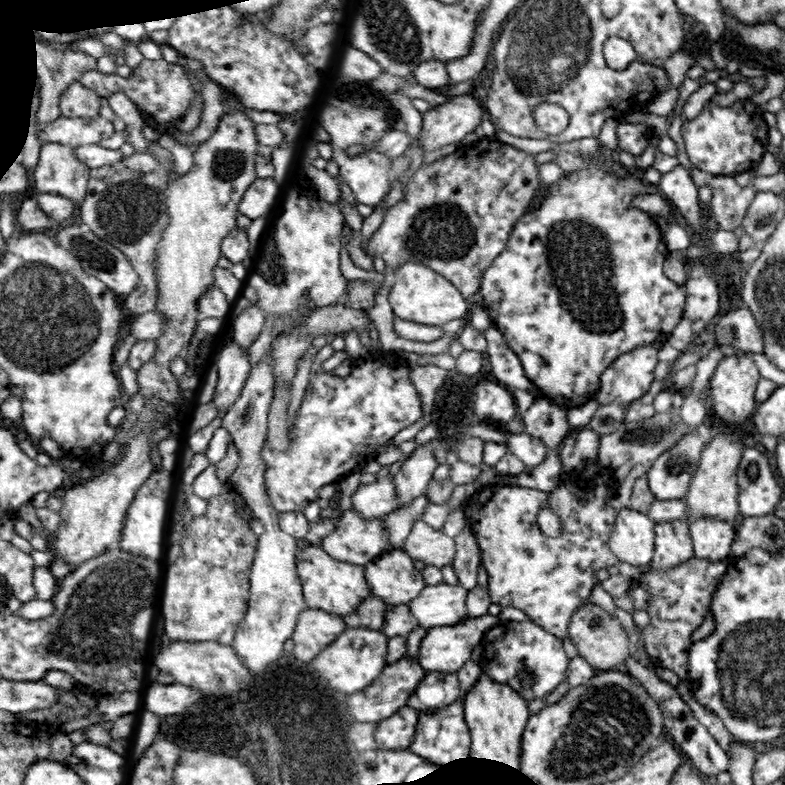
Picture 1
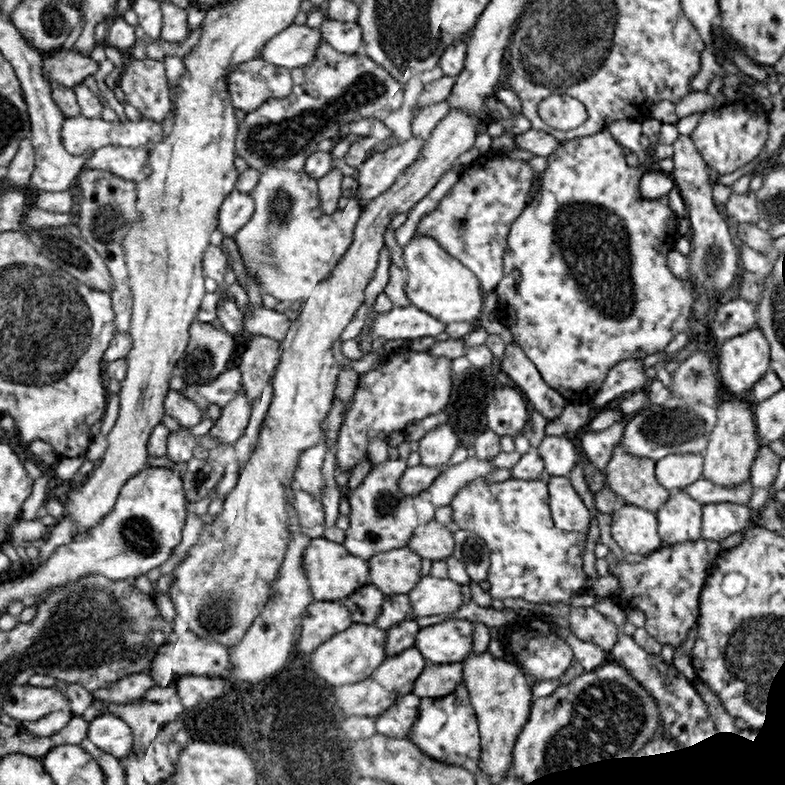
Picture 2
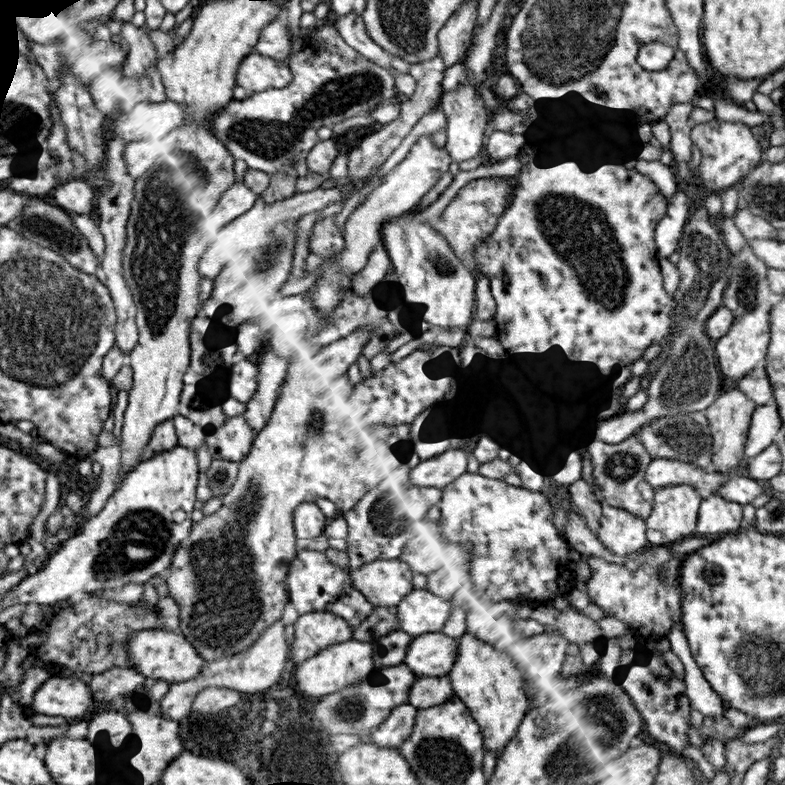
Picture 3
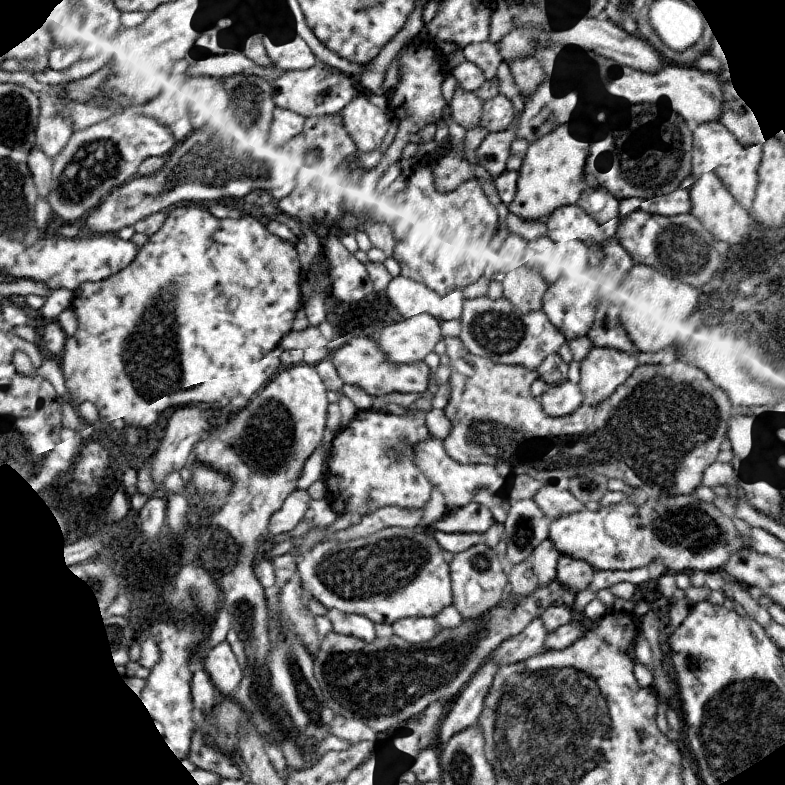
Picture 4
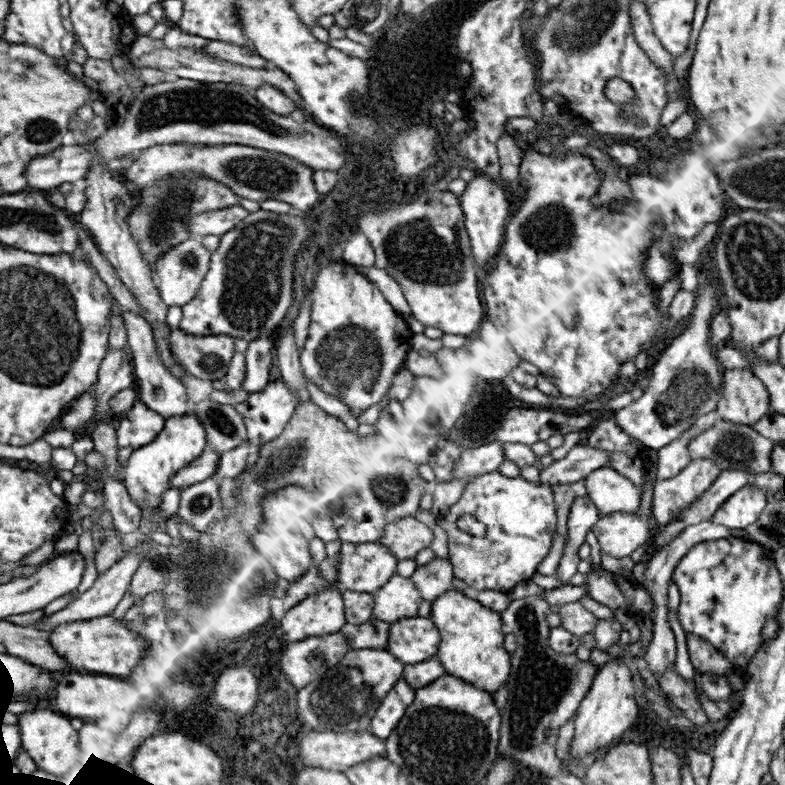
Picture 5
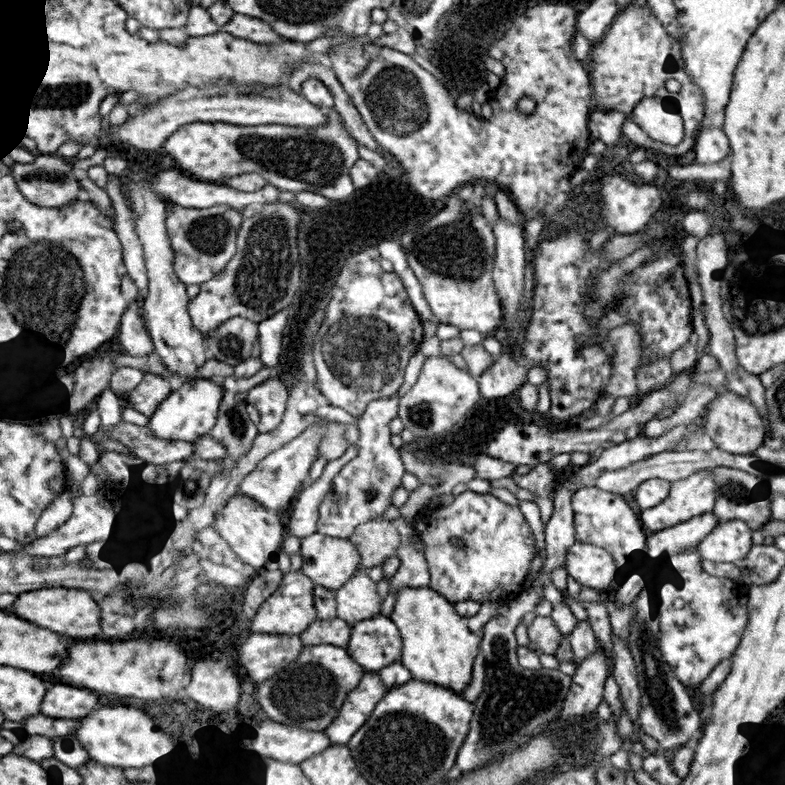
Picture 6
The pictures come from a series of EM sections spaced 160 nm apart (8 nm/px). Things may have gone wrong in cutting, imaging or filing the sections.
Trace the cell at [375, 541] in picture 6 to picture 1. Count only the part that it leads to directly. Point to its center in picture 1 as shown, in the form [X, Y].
[434, 548]

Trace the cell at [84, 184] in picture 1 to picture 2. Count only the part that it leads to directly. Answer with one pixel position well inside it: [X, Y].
[56, 170]

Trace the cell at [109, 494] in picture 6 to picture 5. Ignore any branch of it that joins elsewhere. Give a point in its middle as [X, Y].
[58, 576]

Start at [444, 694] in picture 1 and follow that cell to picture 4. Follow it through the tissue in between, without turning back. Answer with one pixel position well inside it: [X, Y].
[601, 205]

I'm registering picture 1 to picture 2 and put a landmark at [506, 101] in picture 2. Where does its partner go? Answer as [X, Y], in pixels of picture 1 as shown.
[493, 107]

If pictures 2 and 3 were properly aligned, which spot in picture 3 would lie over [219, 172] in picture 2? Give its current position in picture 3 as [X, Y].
[219, 158]

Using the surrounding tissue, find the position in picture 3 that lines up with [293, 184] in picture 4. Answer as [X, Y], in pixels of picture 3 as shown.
[620, 430]

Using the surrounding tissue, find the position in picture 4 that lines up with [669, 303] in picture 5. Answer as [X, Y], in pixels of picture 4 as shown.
[165, 225]

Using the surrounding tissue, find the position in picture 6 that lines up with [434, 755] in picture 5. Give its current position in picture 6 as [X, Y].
[393, 762]

